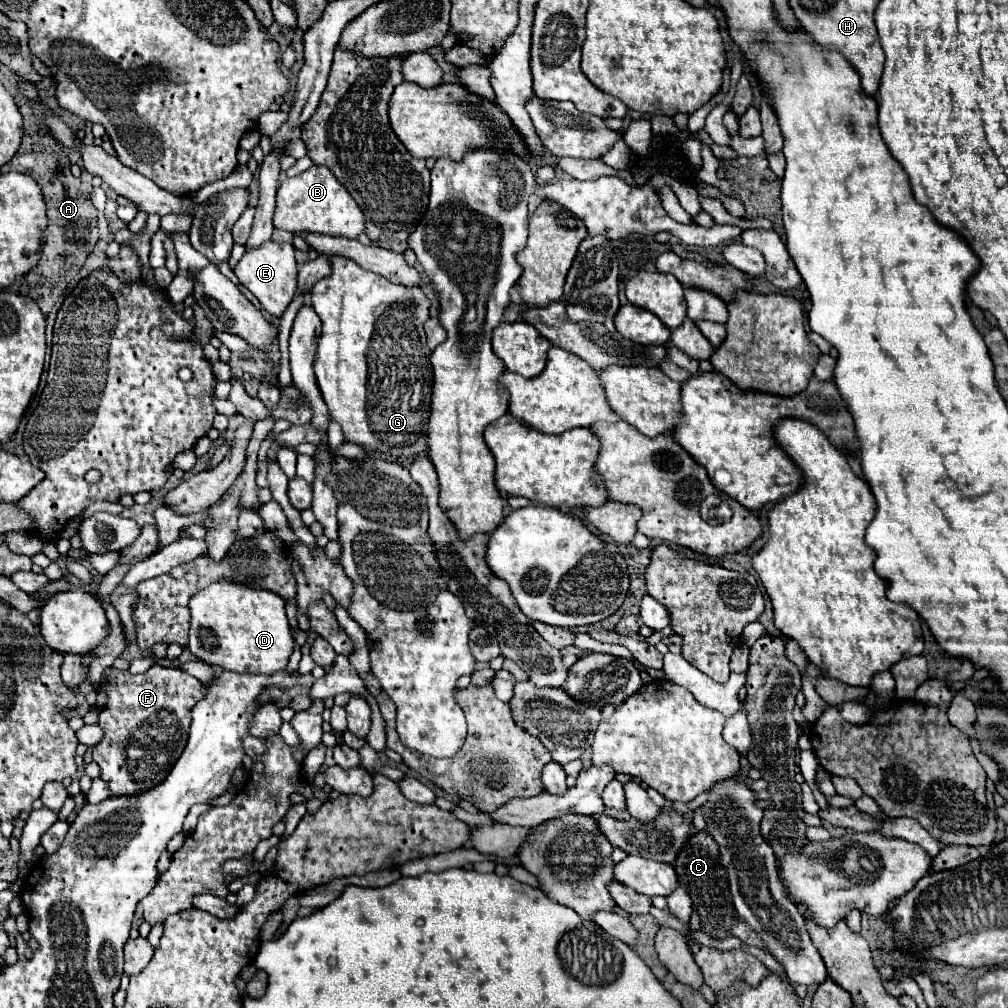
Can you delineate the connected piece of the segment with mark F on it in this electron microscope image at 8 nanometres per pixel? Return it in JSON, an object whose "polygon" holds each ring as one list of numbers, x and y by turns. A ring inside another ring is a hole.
{"polygon":[[154,663,142,675,132,675,128,671,116,671,116,669,112,669,110,673,112,673,112,683,108,687,108,703,100,711,100,721,98,721,98,725,104,729,104,739,98,745,94,745,92,755,94,761,100,765,102,779,108,783,112,797,138,795,162,783,170,773,170,769,174,767,174,763,178,761,178,757,182,755,192,721,190,711,206,695,208,687,182,669,162,667,158,663]]}

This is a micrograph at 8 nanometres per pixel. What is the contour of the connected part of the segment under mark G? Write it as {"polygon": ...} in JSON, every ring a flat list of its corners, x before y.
{"polygon":[[344,257,332,259,332,275,320,279,312,287,312,307,322,319,314,373,322,397,332,413,332,419,342,425,344,439,368,451,386,455,388,461,408,463,426,453,428,415,432,399,432,365,426,345,424,323,428,319,430,299,424,291,410,291,404,285,394,285,376,273,364,271]]}

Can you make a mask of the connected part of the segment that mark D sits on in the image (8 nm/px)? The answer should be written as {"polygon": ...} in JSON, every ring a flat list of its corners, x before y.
{"polygon":[[214,583,214,585,202,589,202,593,198,593,190,601,192,623,190,623,188,649,200,661,204,661,212,667,234,671,234,673,272,675,276,671,282,671,288,665,288,659,294,651,294,637,292,637,284,607,286,605,284,605,282,597,278,597,276,593,270,593,264,589,250,589,250,587,234,585,234,583]]}

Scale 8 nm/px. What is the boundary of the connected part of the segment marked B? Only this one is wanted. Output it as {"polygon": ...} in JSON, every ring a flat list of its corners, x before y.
{"polygon":[[312,165,298,177,288,177,280,183,276,193,276,211,274,211,274,227,290,233,326,233,340,235,348,239,356,239,364,227,364,215,356,201,350,197,346,187,342,187,336,177,326,167]]}

